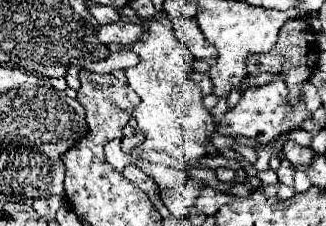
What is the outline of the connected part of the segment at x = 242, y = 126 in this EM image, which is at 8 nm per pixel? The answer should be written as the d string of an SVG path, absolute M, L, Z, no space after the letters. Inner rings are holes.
M280 76L274 78L274 82L270 82L270 84L250 86L246 90L242 90L238 104L234 108L226 110L220 120L214 120L214 116L210 114L210 120L214 124L214 132L222 134L222 136L244 136L244 138L256 140L258 144L268 144L278 134L300 128L300 124L310 118L310 112L306 110L304 102L300 102L294 108L288 108L286 106L286 94L288 94L288 90L286 90L286 84Z

